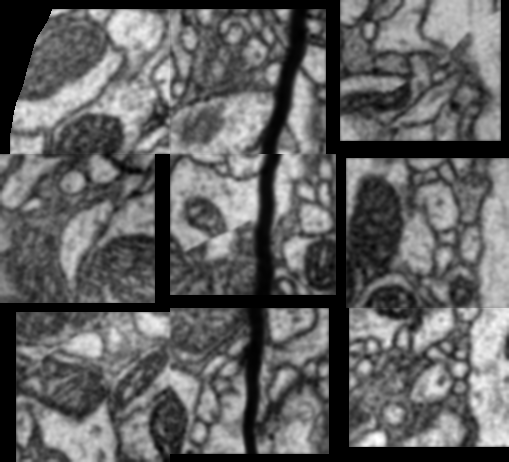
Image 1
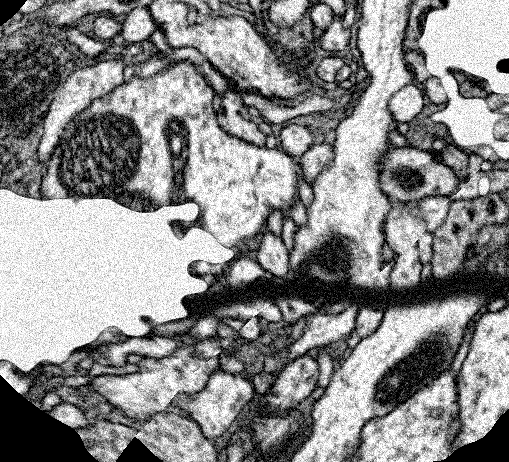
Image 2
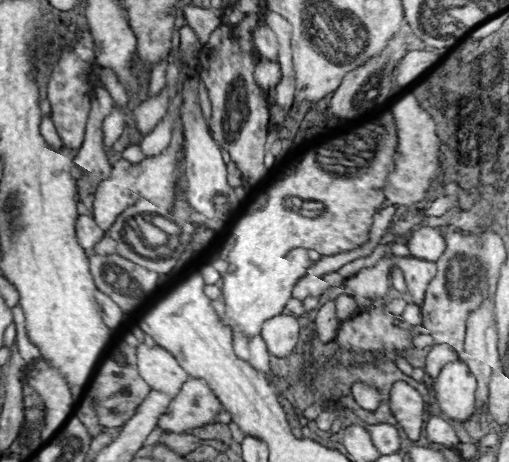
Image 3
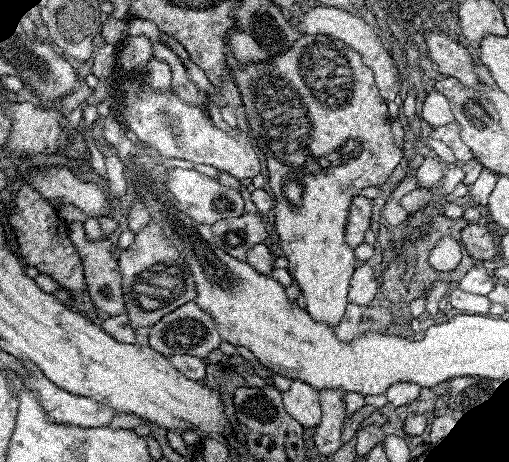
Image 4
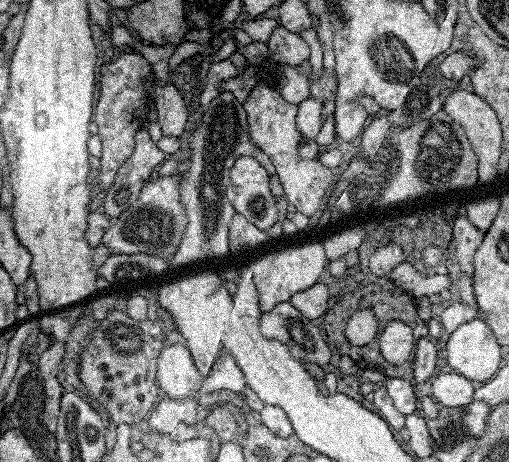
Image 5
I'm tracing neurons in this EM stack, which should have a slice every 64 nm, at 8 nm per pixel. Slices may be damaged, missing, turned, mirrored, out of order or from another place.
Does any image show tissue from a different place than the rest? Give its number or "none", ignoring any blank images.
none

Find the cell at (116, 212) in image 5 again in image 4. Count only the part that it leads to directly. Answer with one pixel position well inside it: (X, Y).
(101, 270)

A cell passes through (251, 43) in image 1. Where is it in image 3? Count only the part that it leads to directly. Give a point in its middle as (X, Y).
(363, 452)

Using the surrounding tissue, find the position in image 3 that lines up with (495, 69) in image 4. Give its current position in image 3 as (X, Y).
(508, 258)

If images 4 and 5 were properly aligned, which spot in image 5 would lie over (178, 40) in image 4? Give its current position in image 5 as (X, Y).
(339, 81)

